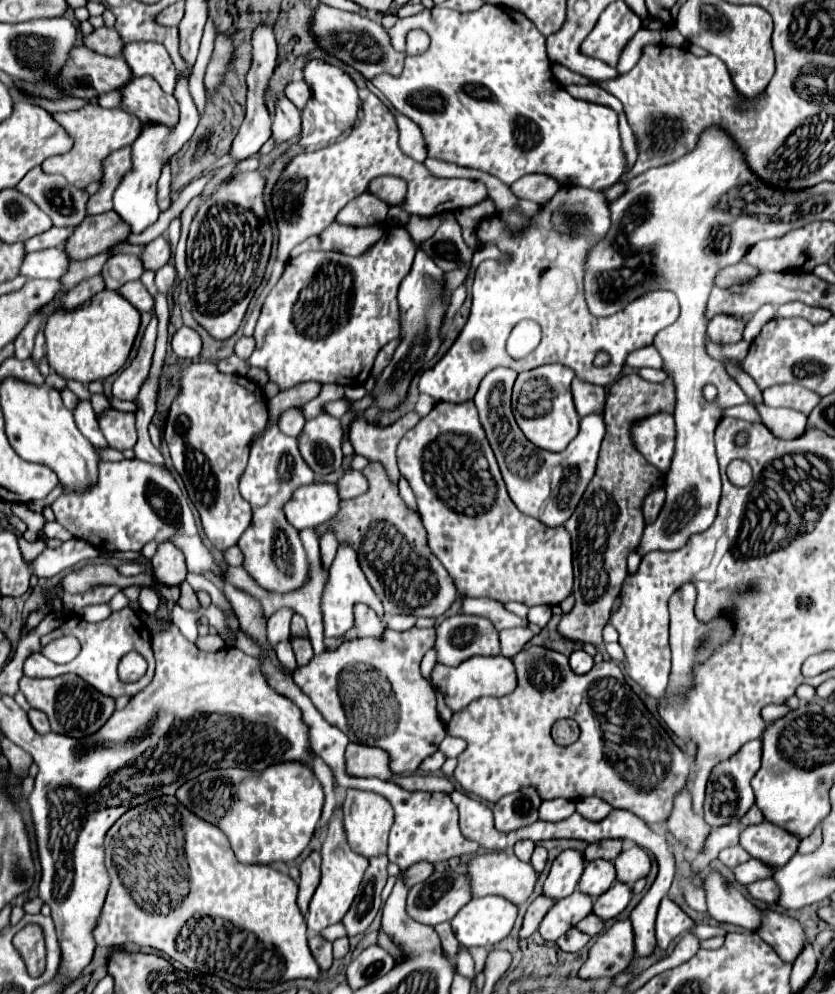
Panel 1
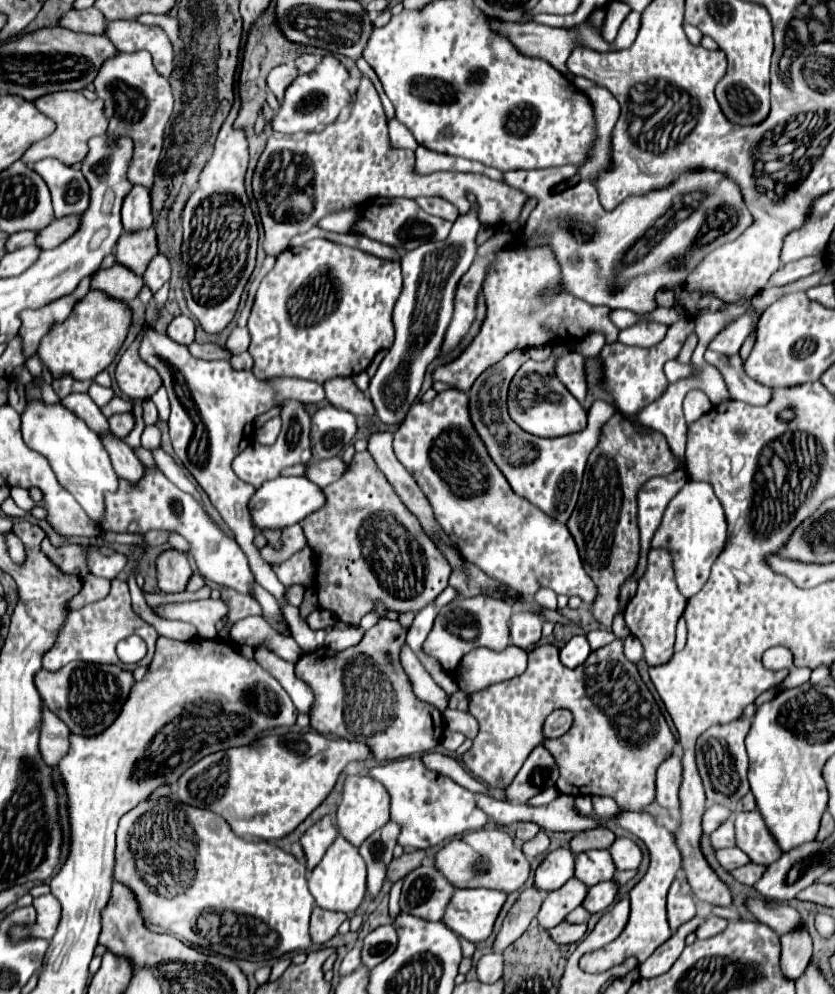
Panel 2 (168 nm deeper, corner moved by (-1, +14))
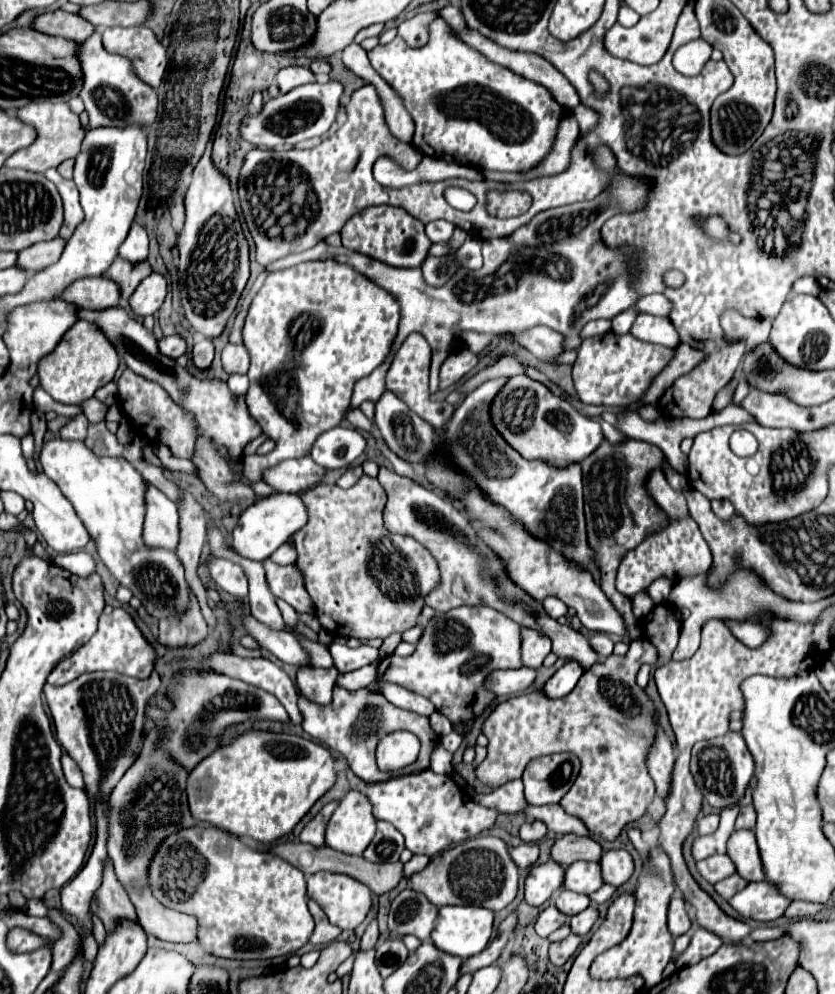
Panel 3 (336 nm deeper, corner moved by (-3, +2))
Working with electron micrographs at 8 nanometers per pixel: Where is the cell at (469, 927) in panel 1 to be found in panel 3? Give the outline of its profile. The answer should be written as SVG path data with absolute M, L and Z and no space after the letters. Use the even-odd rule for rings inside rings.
M441 907L435 929L431 931L431 941L439 951L467 959L487 947L491 929L493 911L489 909Z

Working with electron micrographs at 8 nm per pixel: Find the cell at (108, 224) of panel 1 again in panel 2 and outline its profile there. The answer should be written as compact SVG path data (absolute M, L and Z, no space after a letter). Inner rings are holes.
M67 215L61 219L55 219L49 227L45 227L39 235L37 235L37 245L41 249L53 249L59 247L61 243L65 243L69 237L73 237L73 233L77 233L79 225L81 225L81 217L83 215Z

